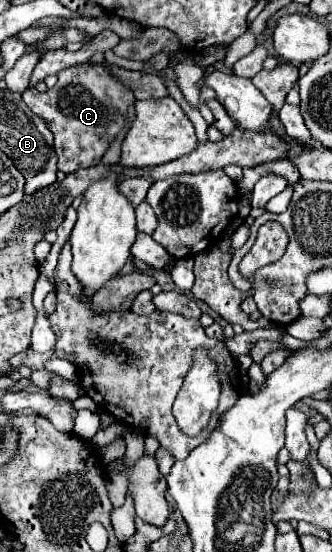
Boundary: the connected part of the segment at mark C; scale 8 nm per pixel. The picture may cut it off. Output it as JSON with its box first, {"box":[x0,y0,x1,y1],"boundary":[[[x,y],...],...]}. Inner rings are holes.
{"box":[23,62,137,174],"boundary":[[[85,62],[61,70],[59,82],[43,94],[35,88],[29,88],[27,92],[23,92],[23,102],[33,114],[41,116],[47,122],[55,138],[55,152],[59,158],[57,166],[61,172],[69,174],[101,162],[111,142],[125,128],[127,110],[137,102],[137,98],[129,88],[125,88],[107,72],[105,62]]]}

